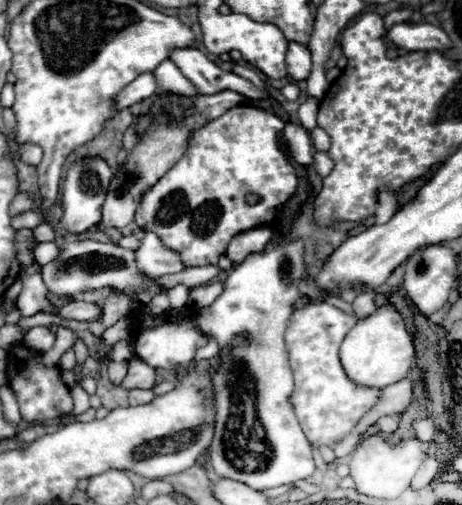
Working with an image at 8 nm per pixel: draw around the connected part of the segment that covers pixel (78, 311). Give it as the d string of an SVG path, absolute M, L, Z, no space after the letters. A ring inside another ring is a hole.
M70 300L64 308L60 308L60 316L68 320L82 320L82 322L94 322L102 316L100 304L88 304L80 300Z

